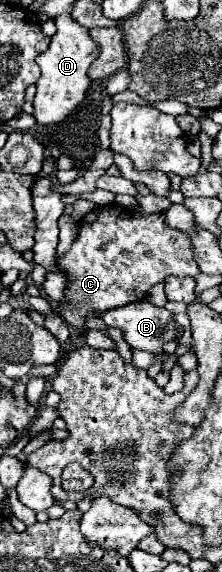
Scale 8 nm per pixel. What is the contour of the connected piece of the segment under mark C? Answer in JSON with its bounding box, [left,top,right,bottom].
[54,204,198,336]

